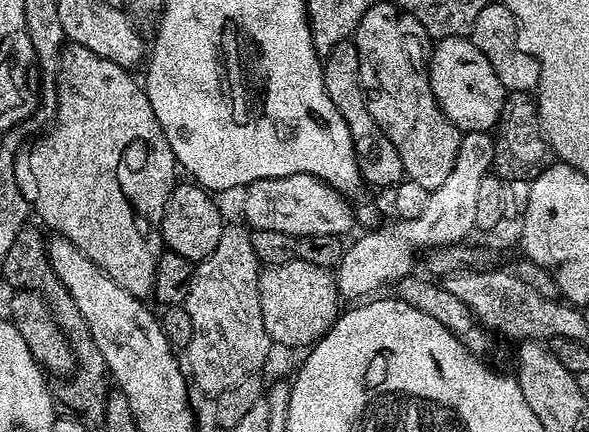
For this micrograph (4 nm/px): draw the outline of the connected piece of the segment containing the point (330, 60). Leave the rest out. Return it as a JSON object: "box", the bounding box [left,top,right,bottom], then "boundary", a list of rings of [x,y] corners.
{"box":[322,40,404,190],"boundary":[[[353,40],[336,43],[334,50],[325,54],[322,74],[328,99],[336,103],[336,111],[344,115],[344,123],[348,125],[348,135],[352,137],[352,147],[356,153],[356,163],[363,182],[367,186],[375,185],[378,189],[393,190],[404,177],[400,155],[396,155],[396,147],[392,147],[388,135],[380,131],[376,119],[372,119],[368,111],[366,93],[362,90],[360,79],[360,59]]]}

